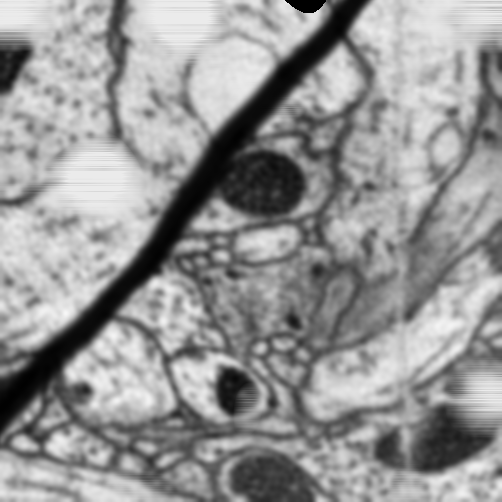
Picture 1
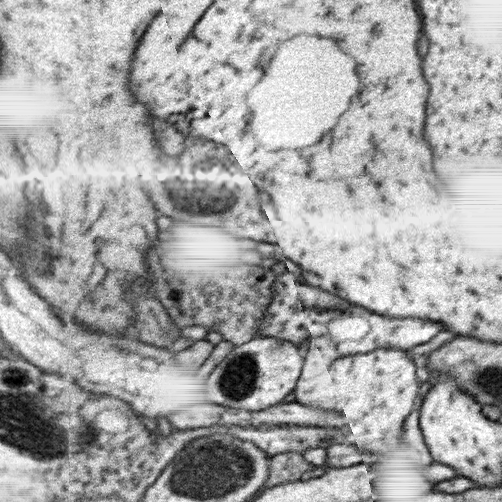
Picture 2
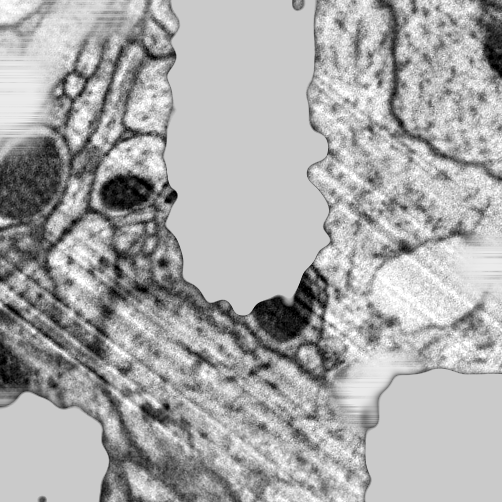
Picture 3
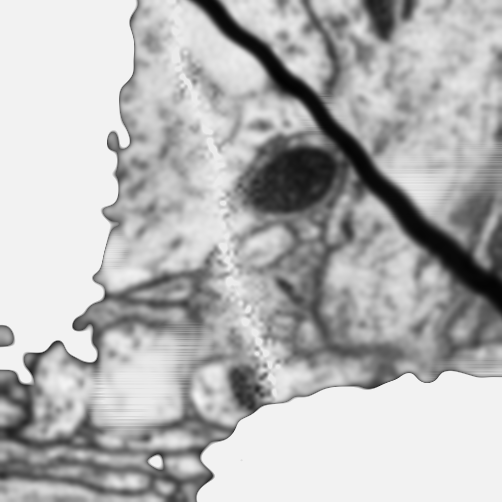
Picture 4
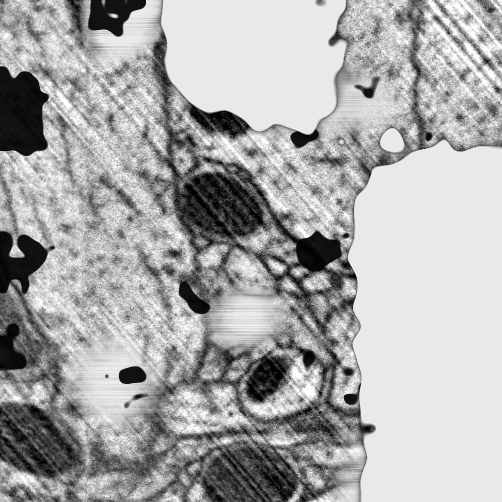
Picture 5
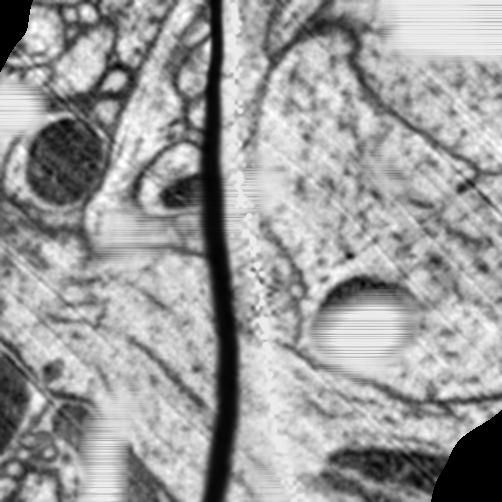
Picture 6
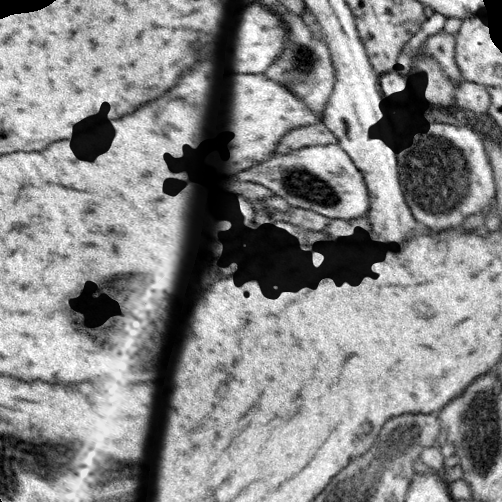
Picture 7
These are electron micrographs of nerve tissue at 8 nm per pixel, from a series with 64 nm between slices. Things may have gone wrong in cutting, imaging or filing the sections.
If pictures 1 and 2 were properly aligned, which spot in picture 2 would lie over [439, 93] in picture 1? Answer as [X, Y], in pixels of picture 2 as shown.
[52, 85]

